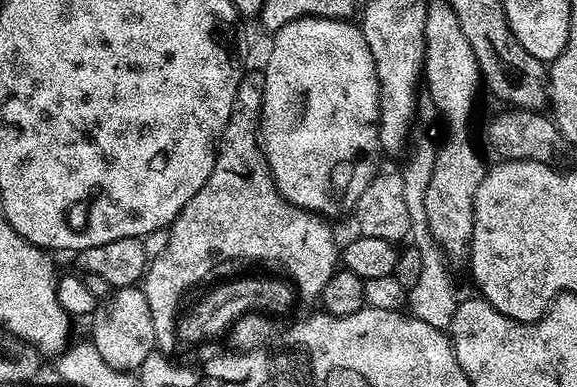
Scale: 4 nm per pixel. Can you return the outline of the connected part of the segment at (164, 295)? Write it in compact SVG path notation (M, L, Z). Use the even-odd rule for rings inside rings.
M244 70L241 85L237 85L233 113L229 113L229 121L217 144L213 173L209 173L209 181L205 181L205 185L201 185L197 193L193 193L185 209L181 209L179 216L171 222L169 245L165 245L165 253L148 262L141 286L145 301L149 301L149 317L153 317L153 337L160 352L171 353L171 350L176 350L175 323L181 314L179 302L182 301L183 294L194 283L201 282L222 259L260 259L263 263L276 263L287 270L286 278L300 296L303 294L305 298L315 300L322 296L329 277L333 277L337 270L341 247L338 242L335 244L335 235L327 224L330 222L324 216L316 215L314 211L306 211L293 205L273 181L261 146L264 93L265 77L262 70Z

